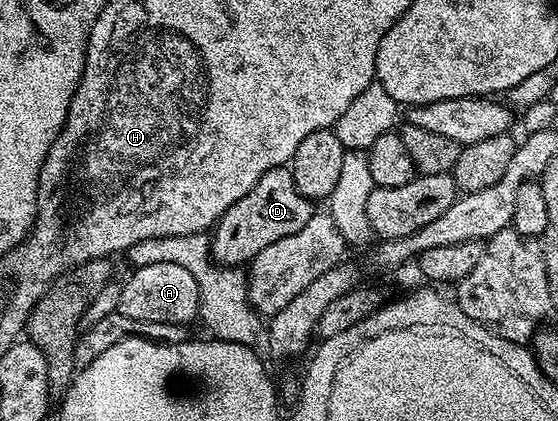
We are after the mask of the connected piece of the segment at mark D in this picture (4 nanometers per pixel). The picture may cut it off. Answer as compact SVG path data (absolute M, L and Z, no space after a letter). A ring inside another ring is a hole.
M290 167L274 168L265 174L245 194L245 198L233 202L229 210L218 222L216 222L213 231L210 233L211 258L220 266L247 266L265 246L273 246L273 242L281 238L289 238L289 234L297 234L305 222L313 215L312 201L297 190L293 182L293 174Z

